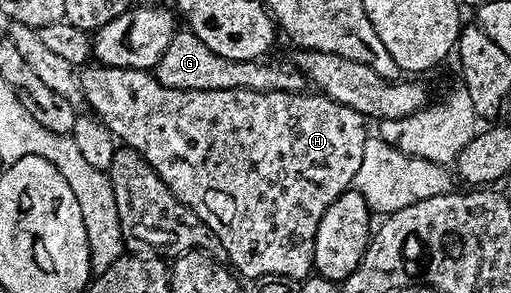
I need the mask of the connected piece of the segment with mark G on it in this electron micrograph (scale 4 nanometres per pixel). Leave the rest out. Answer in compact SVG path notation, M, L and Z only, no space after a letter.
M189 29L178 30L170 47L153 68L155 79L166 88L182 91L303 91L305 80L300 71L283 67L269 67L265 61L237 61L226 59L207 45Z

